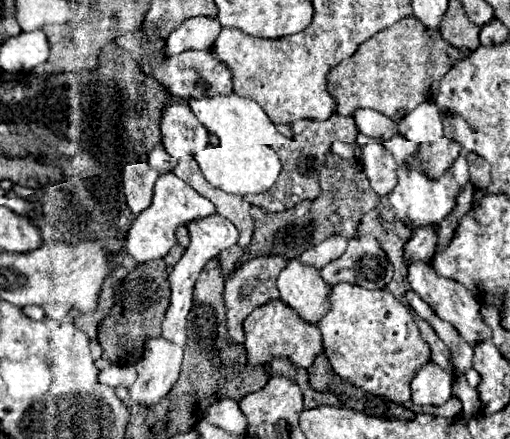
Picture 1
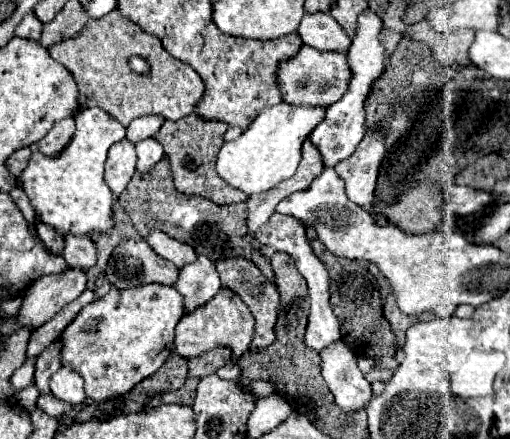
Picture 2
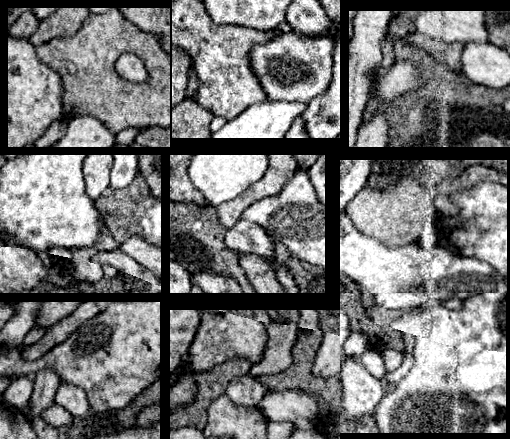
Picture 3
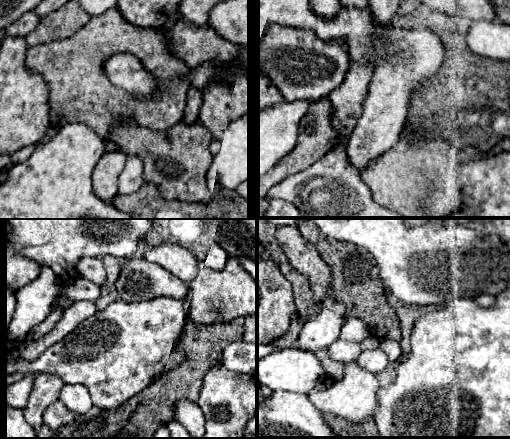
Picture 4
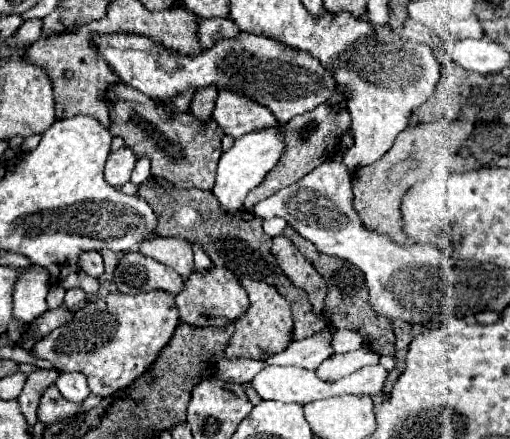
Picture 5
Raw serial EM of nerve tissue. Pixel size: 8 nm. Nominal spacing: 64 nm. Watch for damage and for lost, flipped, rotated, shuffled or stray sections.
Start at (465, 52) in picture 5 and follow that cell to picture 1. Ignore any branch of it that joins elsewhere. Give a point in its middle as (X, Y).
(26, 50)

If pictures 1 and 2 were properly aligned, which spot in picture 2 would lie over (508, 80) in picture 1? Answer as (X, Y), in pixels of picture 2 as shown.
(13, 83)

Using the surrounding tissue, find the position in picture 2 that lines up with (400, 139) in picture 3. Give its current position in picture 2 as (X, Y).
(405, 130)

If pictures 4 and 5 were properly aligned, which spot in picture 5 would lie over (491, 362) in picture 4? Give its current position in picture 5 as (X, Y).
(484, 377)

